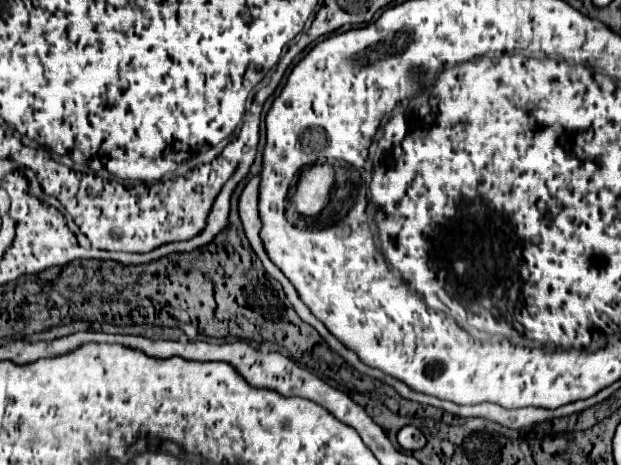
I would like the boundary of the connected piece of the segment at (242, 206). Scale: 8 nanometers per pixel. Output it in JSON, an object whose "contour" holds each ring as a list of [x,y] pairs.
{"contour":[[[254,176],[246,182],[240,198],[238,198],[238,212],[240,212],[240,220],[242,220],[242,226],[244,226],[244,234],[252,246],[252,250],[256,252],[256,256],[260,258],[260,262],[264,266],[268,266],[268,256],[264,254],[264,248],[262,248],[262,242],[260,242],[260,218],[258,218],[258,210],[256,210],[256,194],[258,194],[258,182],[260,182],[260,176]]]}

